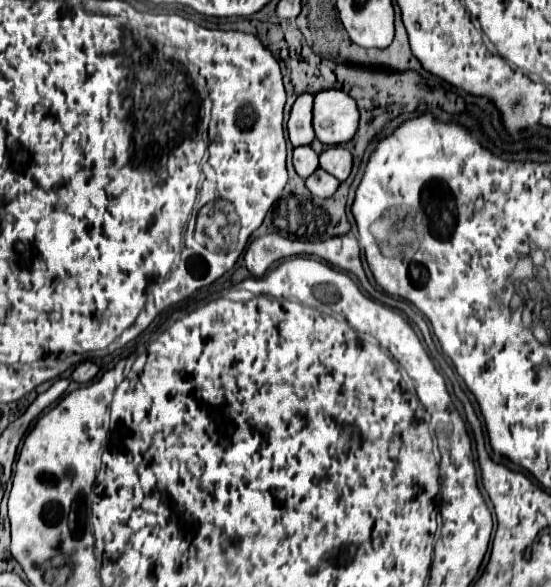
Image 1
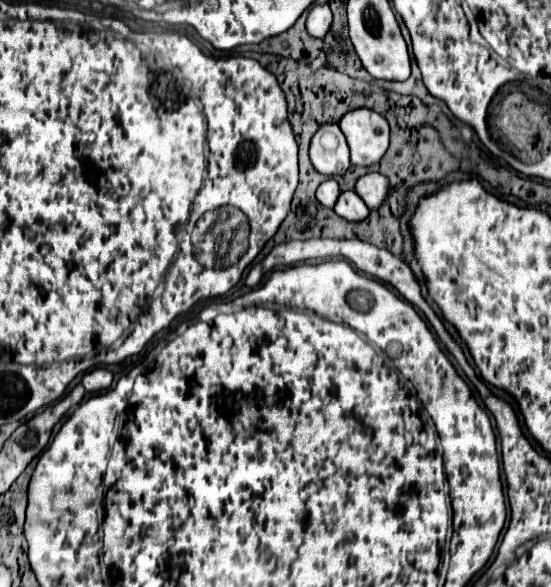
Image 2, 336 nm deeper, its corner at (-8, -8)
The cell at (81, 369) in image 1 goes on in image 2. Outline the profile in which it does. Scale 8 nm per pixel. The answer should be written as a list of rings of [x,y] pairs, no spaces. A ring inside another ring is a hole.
[[[96,367],[88,373],[84,373],[84,377],[82,377],[82,385],[90,393],[104,391],[110,387],[110,383],[112,383],[112,373],[106,367]]]

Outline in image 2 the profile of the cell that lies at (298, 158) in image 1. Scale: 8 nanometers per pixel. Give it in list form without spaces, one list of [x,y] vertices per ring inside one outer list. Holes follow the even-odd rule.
[[[326,179],[320,183],[318,191],[316,191],[316,197],[322,205],[326,207],[332,207],[336,203],[336,197],[340,195],[340,189],[338,189],[338,183],[334,179]]]

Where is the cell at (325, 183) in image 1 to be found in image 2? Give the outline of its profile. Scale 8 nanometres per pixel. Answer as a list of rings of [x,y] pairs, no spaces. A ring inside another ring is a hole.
[[[342,191],[334,205],[334,211],[348,221],[362,221],[370,213],[366,203],[354,191]]]

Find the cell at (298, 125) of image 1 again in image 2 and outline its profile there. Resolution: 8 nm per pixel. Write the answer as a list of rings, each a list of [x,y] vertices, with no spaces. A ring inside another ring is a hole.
[[[336,123],[320,125],[310,143],[310,161],[326,177],[344,175],[350,167],[346,137]]]

